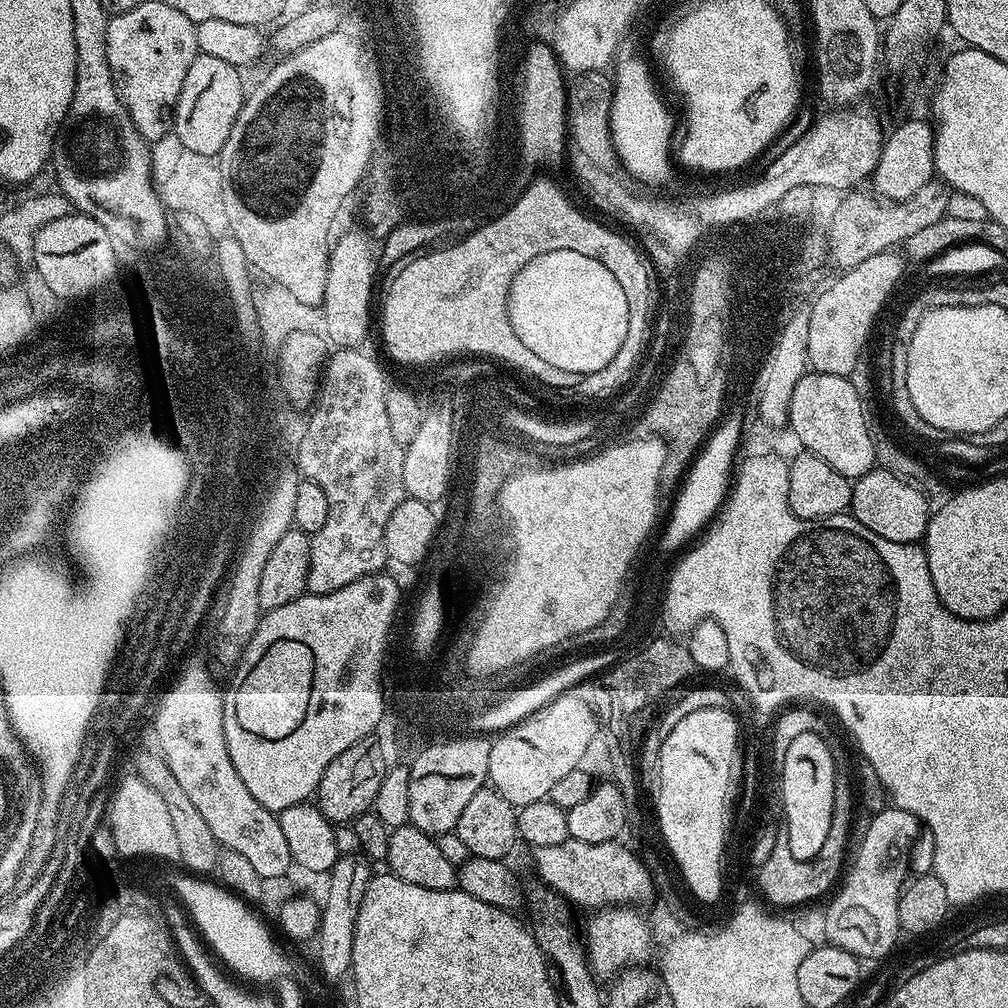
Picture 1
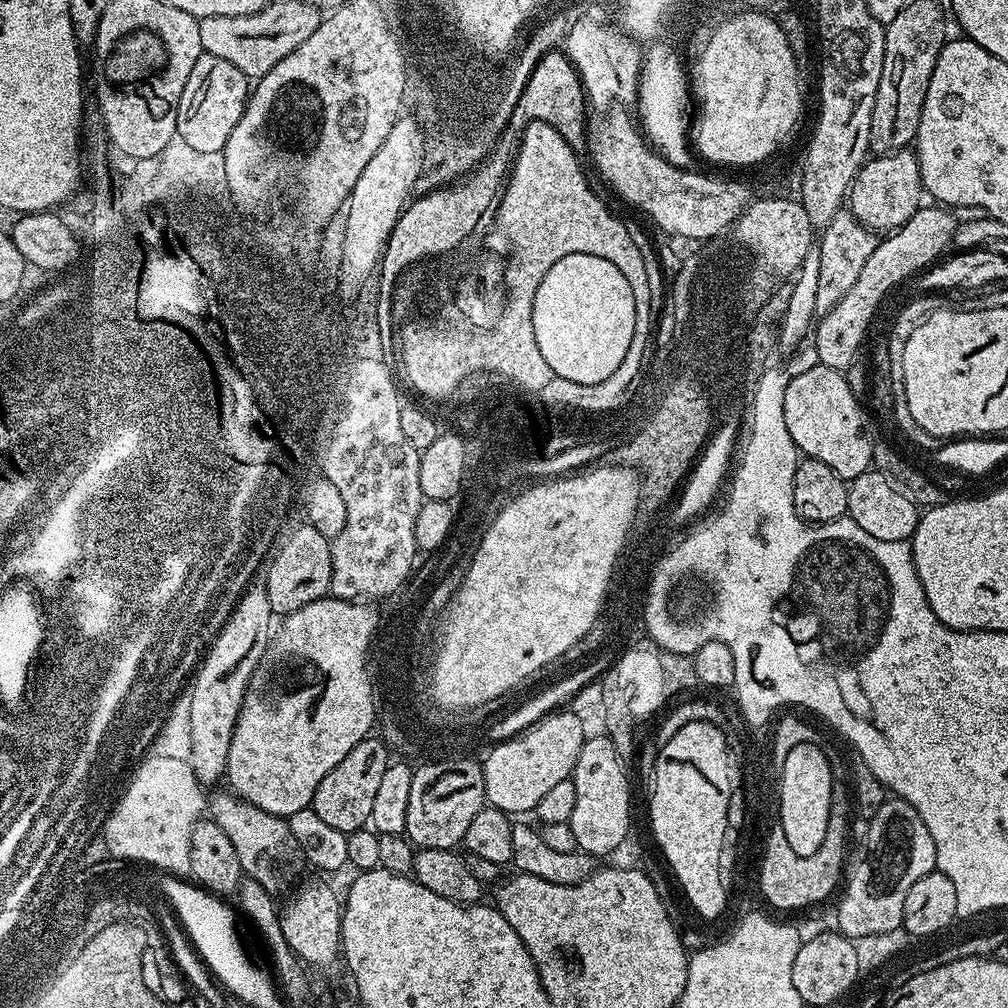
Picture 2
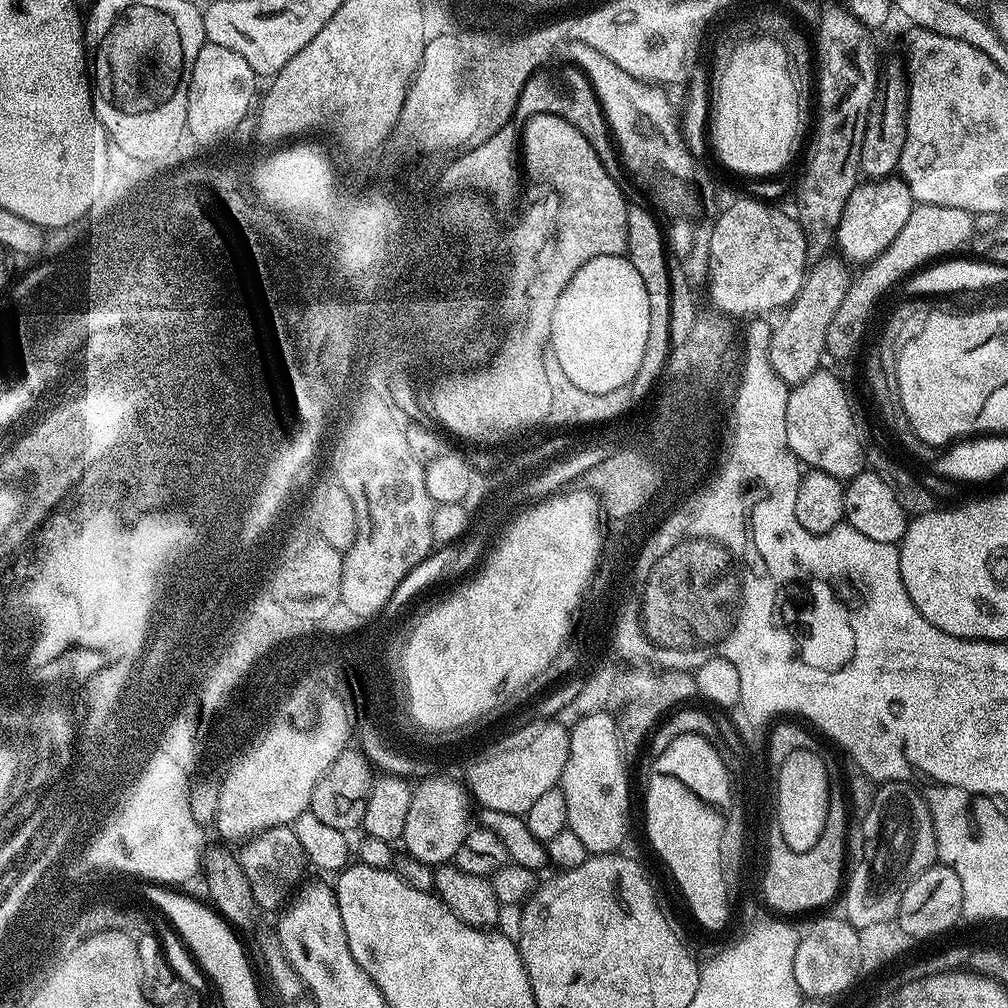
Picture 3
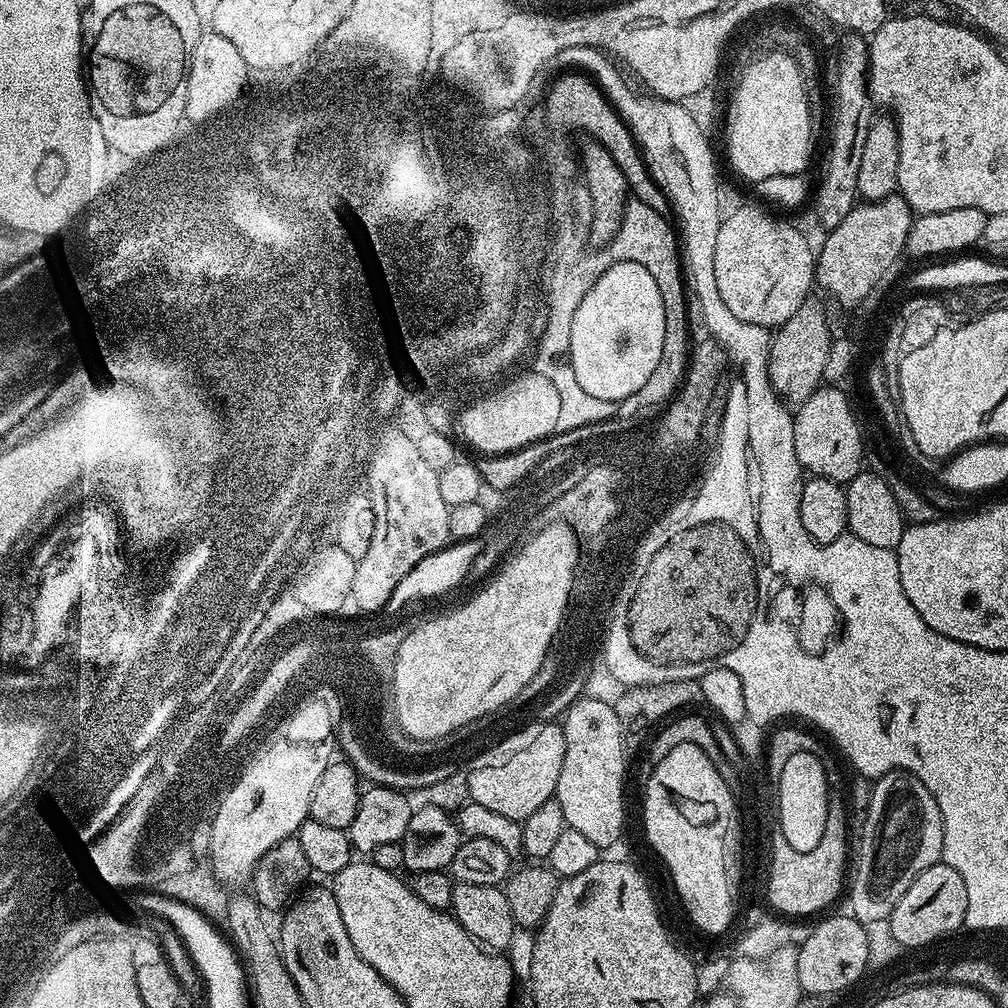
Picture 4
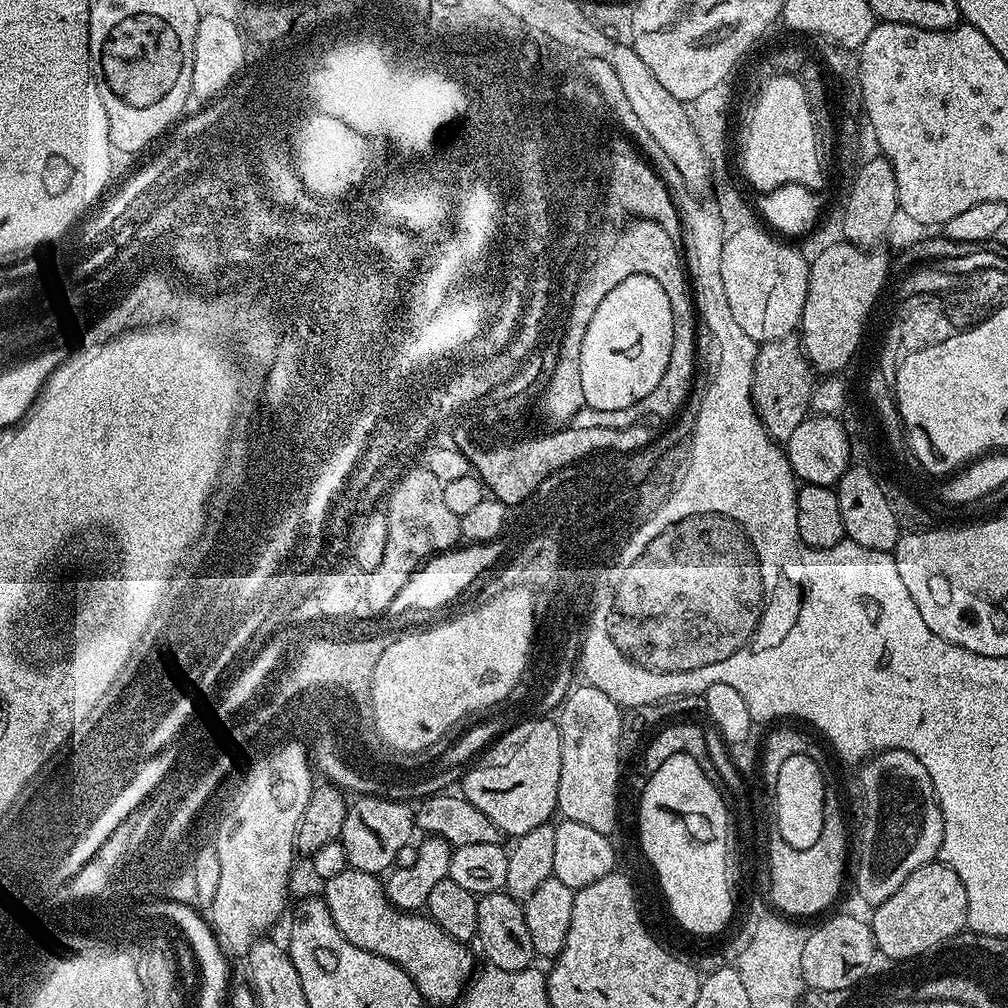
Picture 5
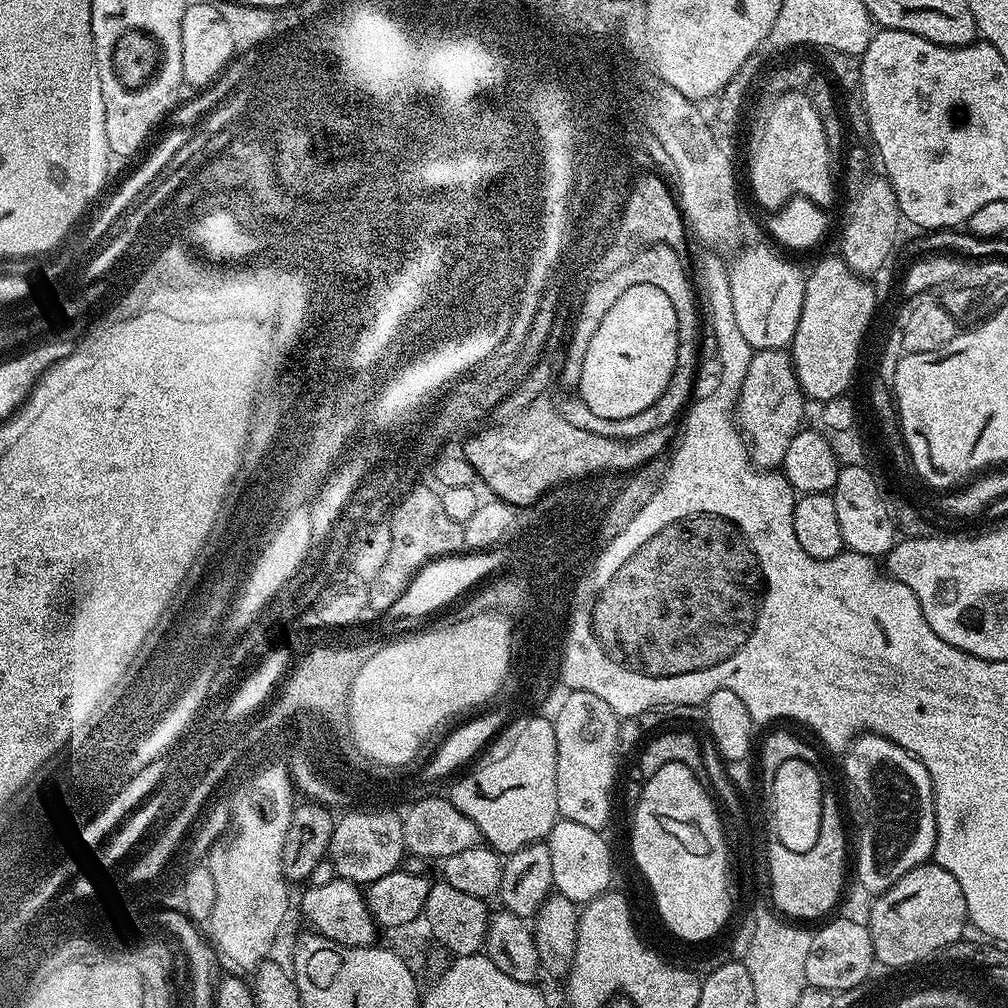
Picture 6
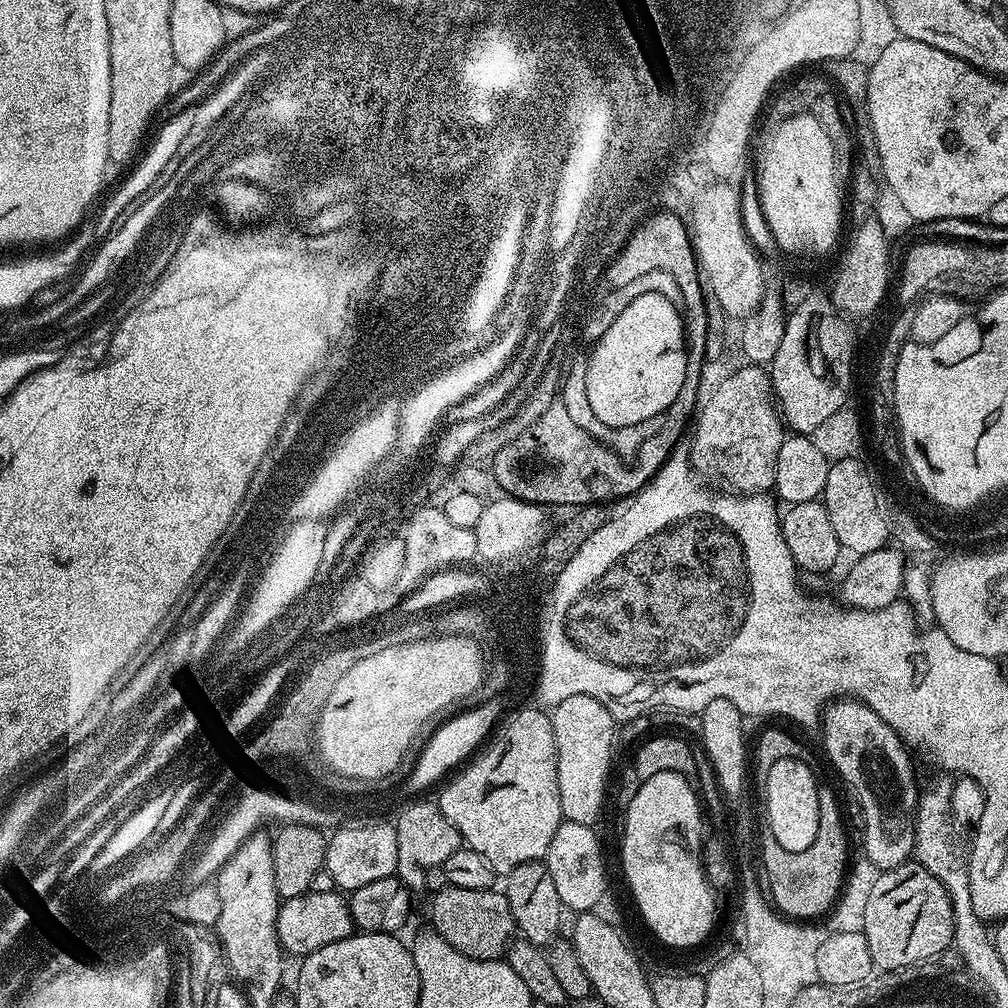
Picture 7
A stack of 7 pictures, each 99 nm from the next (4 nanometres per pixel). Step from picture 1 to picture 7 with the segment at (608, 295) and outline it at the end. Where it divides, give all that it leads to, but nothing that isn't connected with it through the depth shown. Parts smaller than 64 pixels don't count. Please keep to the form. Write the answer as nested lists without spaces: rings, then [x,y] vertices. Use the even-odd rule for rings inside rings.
[[[644,290],[595,341],[596,349],[590,352],[586,370],[586,398],[590,402],[590,410],[594,410],[596,417],[606,422],[606,426],[634,426],[638,422],[646,422],[646,418],[664,416],[674,398],[678,398],[678,390],[682,390],[682,382],[686,378],[687,348],[682,312],[675,306],[662,293]]]

